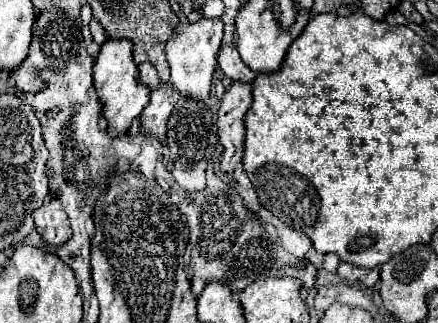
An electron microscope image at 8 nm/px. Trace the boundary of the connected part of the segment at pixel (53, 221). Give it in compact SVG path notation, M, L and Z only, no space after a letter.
M52 198L46 200L38 210L32 214L38 234L44 238L48 246L62 246L70 240L72 230L66 218L66 212L60 206L60 200Z

